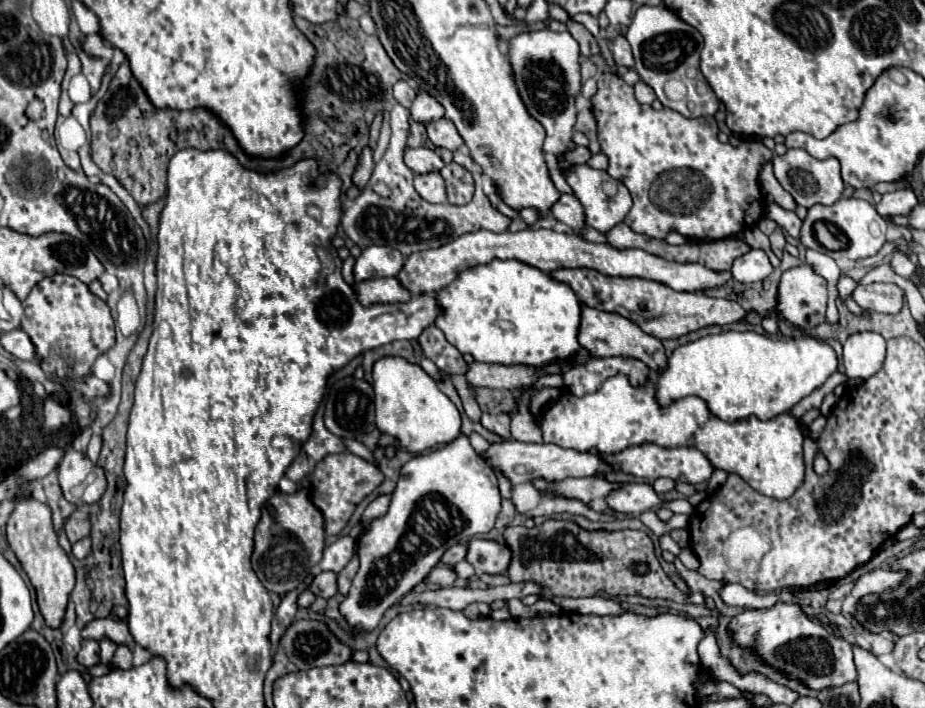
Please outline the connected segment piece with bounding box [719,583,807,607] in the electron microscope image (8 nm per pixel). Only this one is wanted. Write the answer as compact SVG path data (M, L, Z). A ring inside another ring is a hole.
M725 583L719 589L719 597L729 607L771 607L771 603L777 601L777 597L797 601L797 603L807 607L807 601L795 599L789 591L777 591L777 593L771 593L771 595L761 595L761 593L747 591L743 585L737 585L737 583Z

